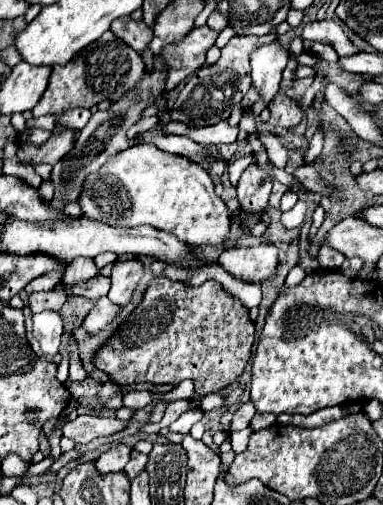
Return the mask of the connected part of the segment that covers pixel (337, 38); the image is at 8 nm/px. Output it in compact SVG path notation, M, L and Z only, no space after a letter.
M315 20L315 22L303 24L301 26L301 38L303 40L317 40L317 42L331 44L337 50L339 56L349 56L349 54L359 52L359 48L349 42L347 34L333 20L321 20L321 22Z

